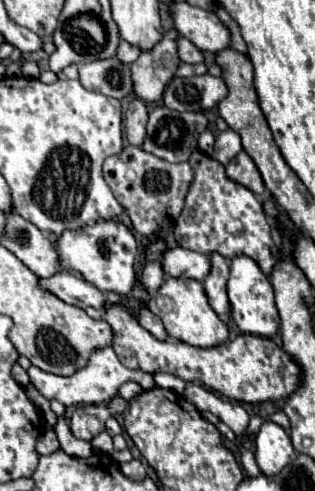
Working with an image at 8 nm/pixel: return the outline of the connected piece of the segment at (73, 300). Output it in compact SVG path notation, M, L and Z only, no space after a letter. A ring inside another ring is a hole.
M64 269L54 273L54 277L38 277L38 285L40 285L40 289L54 293L64 303L76 305L80 309L96 307L96 309L102 311L102 307L106 303L104 293L100 293L90 283L86 283L80 275L68 273Z

